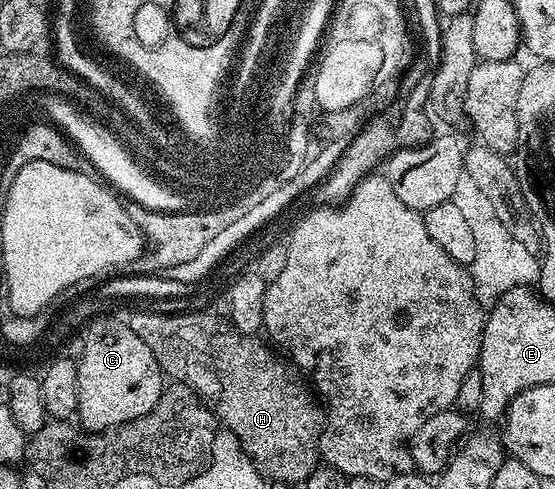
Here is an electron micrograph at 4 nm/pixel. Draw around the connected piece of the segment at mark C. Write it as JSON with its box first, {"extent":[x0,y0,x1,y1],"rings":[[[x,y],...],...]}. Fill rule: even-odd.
{"extent":[75,321,163,432],"rings":[[[104,321],[104,325],[94,326],[89,340],[80,349],[79,404],[75,415],[80,429],[86,432],[112,430],[155,407],[163,387],[162,368],[151,348],[142,345],[138,337],[113,322]]]}

